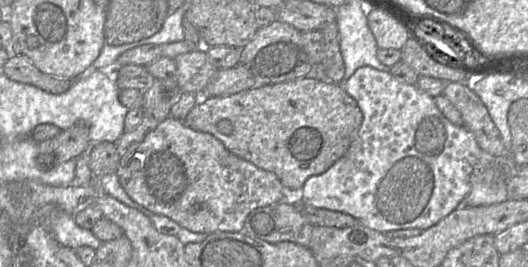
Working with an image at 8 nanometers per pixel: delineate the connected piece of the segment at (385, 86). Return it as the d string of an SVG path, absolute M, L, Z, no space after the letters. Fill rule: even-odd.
M361 66L344 83L363 113L363 121L347 152L326 172L311 176L298 193L298 202L349 214L376 231L425 230L462 205L471 189L470 177L481 148L474 134L452 124L437 108L434 97L415 85L398 81L390 72Z

